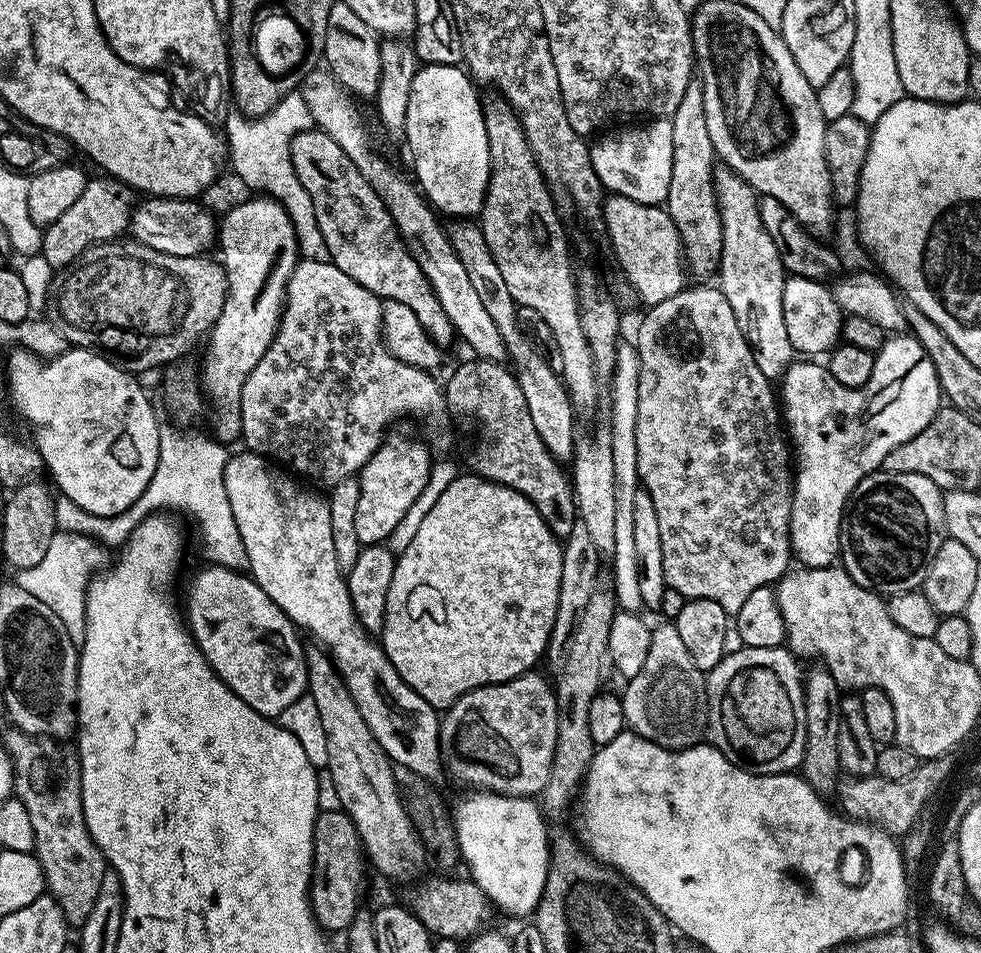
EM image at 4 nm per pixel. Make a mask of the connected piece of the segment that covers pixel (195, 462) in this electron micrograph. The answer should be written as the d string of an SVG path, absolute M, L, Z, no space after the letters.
M165 427L160 434L160 453L154 478L132 505L122 510L122 514L95 516L70 502L70 498L60 496L56 502L57 529L90 536L99 540L105 548L116 550L127 545L134 530L146 517L163 513L165 510L169 513L181 512L196 523L200 540L208 547L208 556L212 559L209 561L213 565L244 572L248 567L246 546L242 542L242 534L238 534L238 522L234 522L234 510L230 510L230 498L226 498L224 481L230 452L229 449L224 449L227 447L221 441L208 436L179 436L174 429Z

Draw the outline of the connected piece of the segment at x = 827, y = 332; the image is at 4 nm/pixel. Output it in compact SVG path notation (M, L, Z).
M789 275L782 286L782 318L786 322L786 335L790 337L793 353L820 358L841 343L846 316L840 311L827 283Z

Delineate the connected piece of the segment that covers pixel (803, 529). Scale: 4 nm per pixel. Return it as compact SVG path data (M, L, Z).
M892 334L885 339L883 346L876 352L876 361L874 362L874 370L870 373L870 382L866 382L862 386L857 388L842 386L842 382L838 382L838 378L834 378L823 363L813 362L808 358L797 359L785 370L782 377L783 384L782 416L786 421L786 432L790 437L791 447L794 449L794 491L792 493L790 534L788 537L792 540L793 557L797 561L800 560L799 563L803 567L826 568L835 565L840 555L840 527L844 517L844 507L848 505L848 499L854 490L854 486L858 486L858 482L862 482L862 478L866 478L871 472L877 471L883 465L886 454L890 454L890 450L894 450L894 446L902 446L902 442L910 442L910 438L914 438L914 434L926 430L926 426L930 426L930 422L936 417L937 412L940 411L942 407L942 393L940 383L938 382L938 374L934 370L934 362L930 362L930 358L918 350L915 336L911 334Z

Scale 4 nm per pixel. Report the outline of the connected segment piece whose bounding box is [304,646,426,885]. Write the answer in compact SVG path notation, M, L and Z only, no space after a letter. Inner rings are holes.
M312 646L305 651L304 664L308 667L306 695L314 698L322 730L326 730L327 770L333 776L340 807L358 830L367 863L371 867L373 864L386 879L407 885L421 875L426 844L405 801L404 804L400 801L396 776L392 773L394 765L382 746L378 746L374 734L370 734L370 726L366 726L366 718L354 706L354 698L350 698L347 684L332 665L331 655L319 646Z

